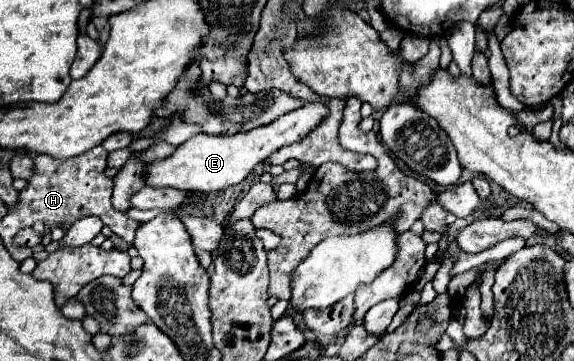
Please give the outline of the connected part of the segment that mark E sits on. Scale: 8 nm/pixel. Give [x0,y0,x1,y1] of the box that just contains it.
[147,101,329,191]

